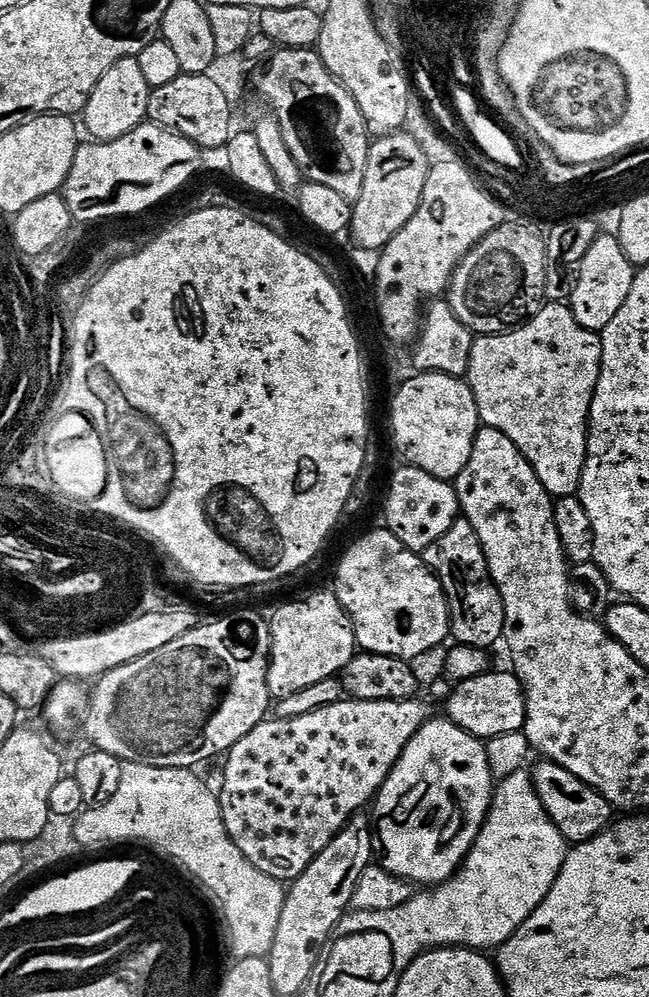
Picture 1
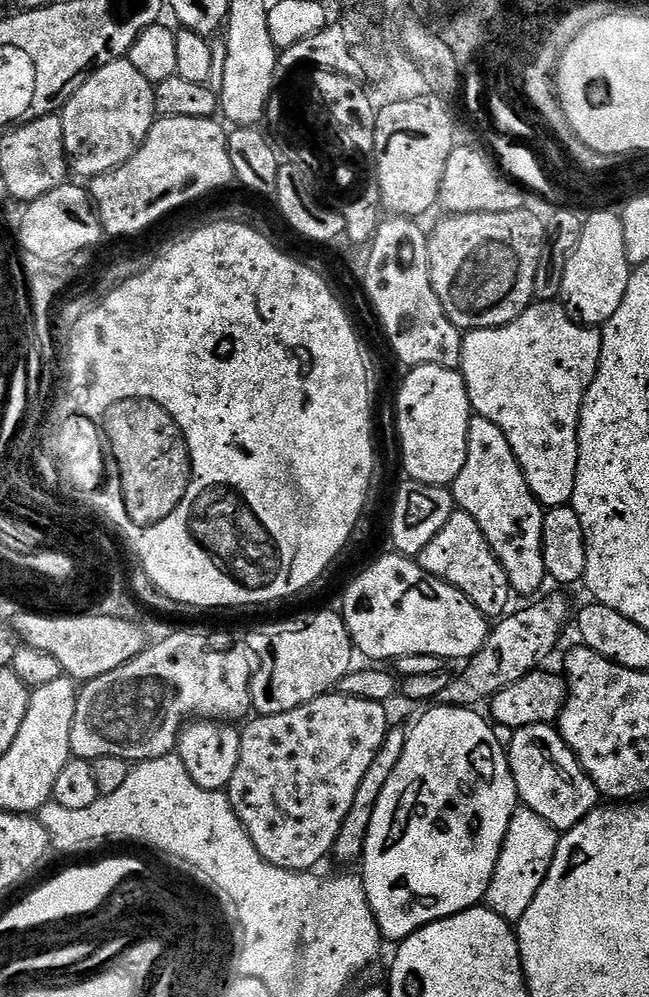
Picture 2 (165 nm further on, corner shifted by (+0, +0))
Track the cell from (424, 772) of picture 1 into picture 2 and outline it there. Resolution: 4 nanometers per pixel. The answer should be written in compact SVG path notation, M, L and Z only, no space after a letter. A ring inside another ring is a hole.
M432 707L436 708L407 729L405 749L382 787L365 838L362 879L385 941L402 941L427 924L477 907L487 897L506 830L518 807L508 754L494 738L493 725L471 708Z

